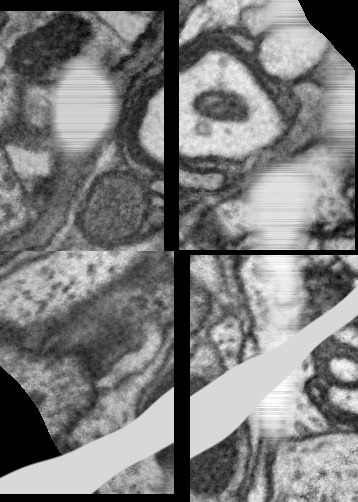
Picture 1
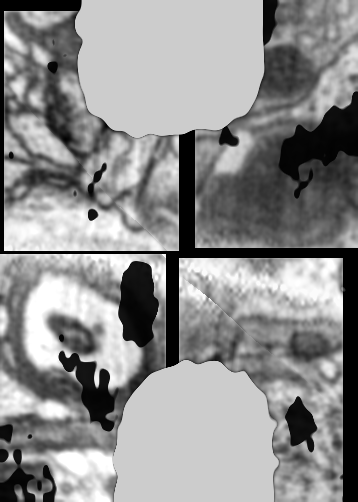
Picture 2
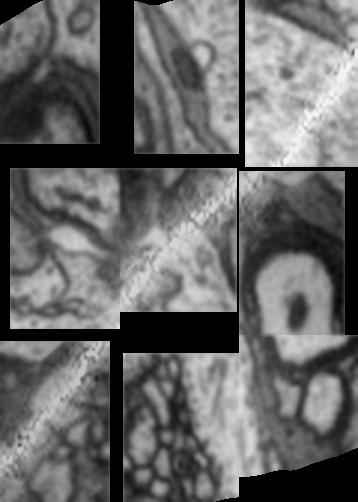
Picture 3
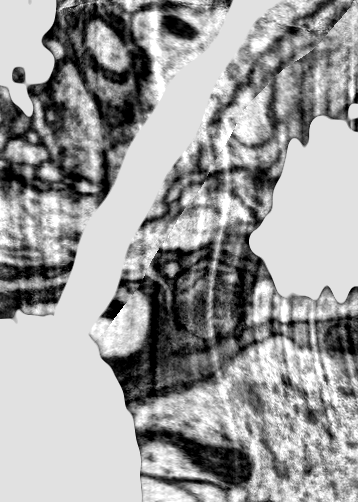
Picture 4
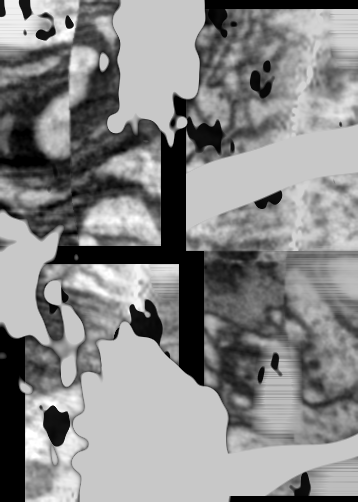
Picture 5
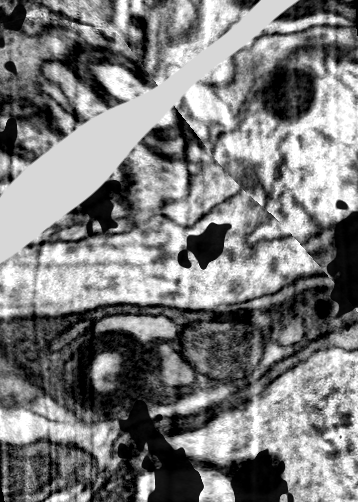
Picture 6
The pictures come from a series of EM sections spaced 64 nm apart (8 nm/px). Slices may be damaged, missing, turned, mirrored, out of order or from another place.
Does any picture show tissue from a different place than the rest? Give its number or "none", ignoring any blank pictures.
none

